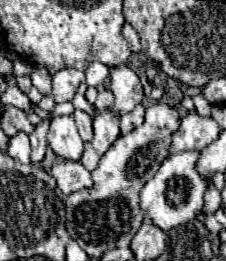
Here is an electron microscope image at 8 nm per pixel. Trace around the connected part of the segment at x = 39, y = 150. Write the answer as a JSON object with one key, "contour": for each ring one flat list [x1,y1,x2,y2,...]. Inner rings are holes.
{"contour":[[43,120,41,126,35,126,35,132,31,134,31,162,37,166,45,158,45,148,47,148,47,130,49,130,49,120]]}

